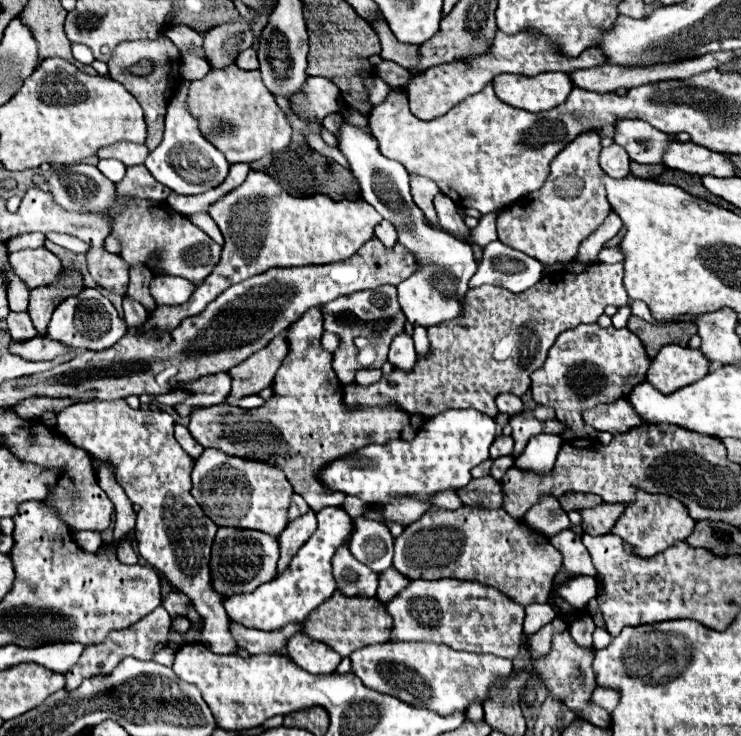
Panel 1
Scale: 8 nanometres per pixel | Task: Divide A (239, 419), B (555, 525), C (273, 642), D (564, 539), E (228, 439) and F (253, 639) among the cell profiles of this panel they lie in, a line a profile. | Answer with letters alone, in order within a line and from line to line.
A E
B
C F
D

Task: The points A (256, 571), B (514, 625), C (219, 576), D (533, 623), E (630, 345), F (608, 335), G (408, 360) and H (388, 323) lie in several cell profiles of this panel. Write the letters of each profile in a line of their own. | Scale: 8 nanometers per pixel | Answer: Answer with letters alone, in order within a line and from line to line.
A C
B
D
E F
G
H

